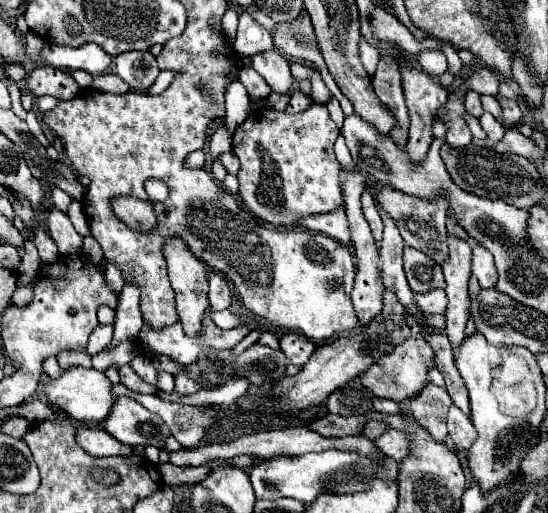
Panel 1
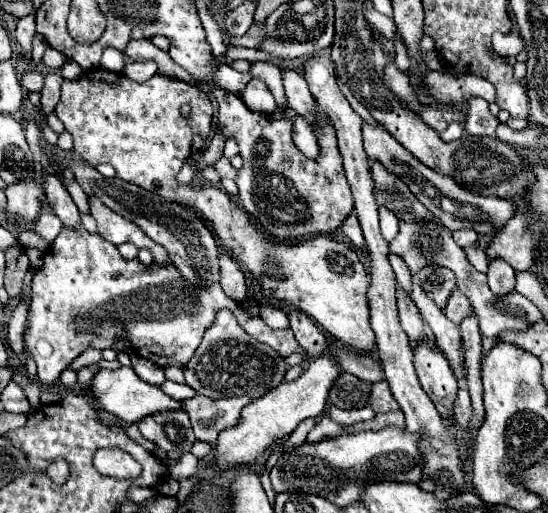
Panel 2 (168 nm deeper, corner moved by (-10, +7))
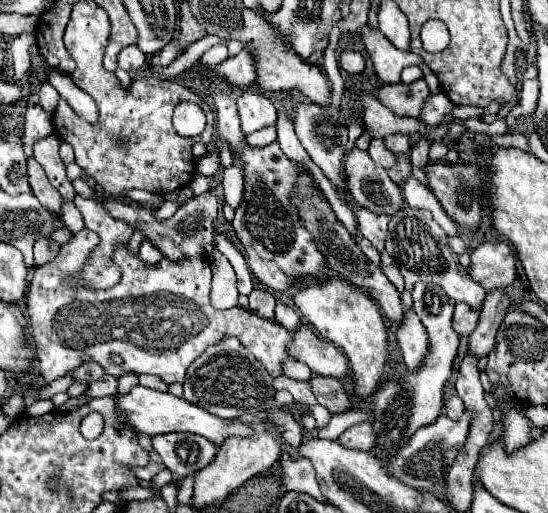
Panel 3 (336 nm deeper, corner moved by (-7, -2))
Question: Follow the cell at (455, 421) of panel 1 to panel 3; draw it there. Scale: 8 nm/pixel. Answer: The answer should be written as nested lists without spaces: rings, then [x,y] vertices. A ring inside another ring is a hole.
[[[451,396],[447,402],[445,402],[445,414],[451,418],[451,420],[459,420],[461,416],[463,416],[463,412],[465,412],[465,408],[463,408],[463,400],[459,398],[459,396]]]

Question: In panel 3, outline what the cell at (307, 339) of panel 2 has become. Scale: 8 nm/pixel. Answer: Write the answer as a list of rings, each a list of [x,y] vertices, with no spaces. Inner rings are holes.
[[[287,304],[275,306],[275,322],[281,324],[289,332],[297,332],[301,328],[301,318],[295,310],[291,310]]]

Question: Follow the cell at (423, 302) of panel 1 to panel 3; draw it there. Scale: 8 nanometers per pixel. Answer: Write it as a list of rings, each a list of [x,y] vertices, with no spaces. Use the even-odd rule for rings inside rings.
[[[455,304],[453,312],[453,330],[459,336],[469,336],[479,322],[479,312],[471,310],[467,304]]]

